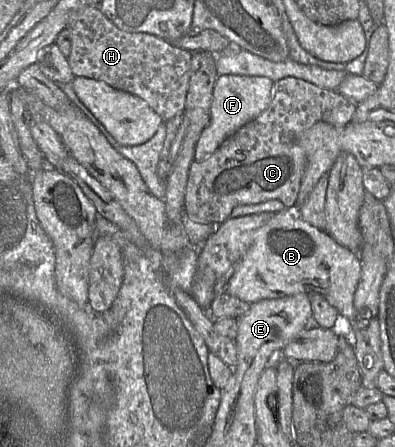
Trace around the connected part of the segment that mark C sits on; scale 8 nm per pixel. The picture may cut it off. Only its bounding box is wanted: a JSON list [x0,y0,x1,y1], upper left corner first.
[185,77,357,224]

